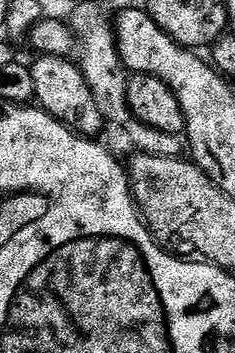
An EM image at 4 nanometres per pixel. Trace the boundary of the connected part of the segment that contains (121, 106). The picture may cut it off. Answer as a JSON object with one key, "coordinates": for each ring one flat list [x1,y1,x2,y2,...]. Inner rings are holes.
{"coordinates":[[98,24,92,26,75,26,72,28,76,38,76,55,78,54,78,66,83,75,90,74,92,78,87,78,88,87,91,90,93,98,97,103,99,112,104,119,102,131,102,143,109,153,117,158,126,158,134,153,148,153,148,145,154,142,154,133,156,130,149,128,133,114,132,108,128,104,128,76,123,64,120,61,119,51,116,46,115,31,113,27,104,28],[96,60,112,60,112,64,94,64]]}

